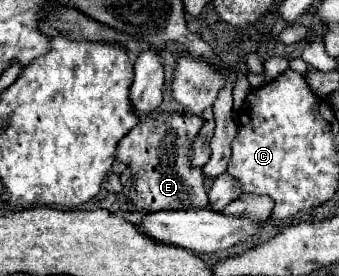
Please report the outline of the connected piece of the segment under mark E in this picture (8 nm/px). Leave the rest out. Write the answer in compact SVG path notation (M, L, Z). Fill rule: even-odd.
M162 112L156 118L142 118L138 126L120 140L116 158L134 170L136 186L132 190L132 204L138 210L158 212L164 208L208 208L208 194L204 190L206 178L200 168L192 168L188 162L190 144L198 136L200 126L200 116Z

